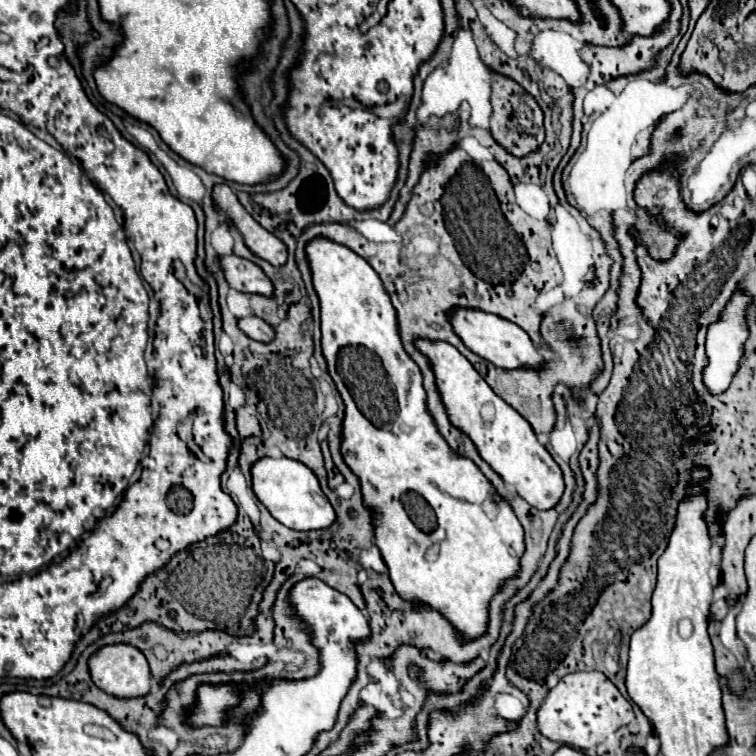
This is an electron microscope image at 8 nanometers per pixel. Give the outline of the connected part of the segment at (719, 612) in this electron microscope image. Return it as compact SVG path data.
M714 599L714 603L712 603L712 619L722 619L722 617L726 617L728 615L728 611L730 611L730 605L728 605L728 601L726 599Z

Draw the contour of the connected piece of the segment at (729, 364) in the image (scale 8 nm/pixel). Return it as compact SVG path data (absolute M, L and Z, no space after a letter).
M742 291L734 293L728 307L724 309L724 315L718 319L718 323L712 323L706 337L706 353L708 353L708 367L704 371L704 383L712 393L722 393L728 389L732 375L738 371L738 361L742 357L742 345L748 339L746 329L746 307L750 305L750 297L746 297Z

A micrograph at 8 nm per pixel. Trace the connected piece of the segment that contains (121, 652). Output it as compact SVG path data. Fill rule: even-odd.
M106 645L90 659L90 675L92 681L102 689L108 691L108 695L118 699L134 699L144 697L152 687L152 675L148 661L144 659L142 651L132 645Z

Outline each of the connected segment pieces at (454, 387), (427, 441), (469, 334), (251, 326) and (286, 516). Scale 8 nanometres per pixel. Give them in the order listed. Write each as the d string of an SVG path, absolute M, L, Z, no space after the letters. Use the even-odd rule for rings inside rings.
M418 339L416 347L430 359L434 367L436 387L442 393L450 421L474 441L482 459L488 461L504 483L512 485L516 493L532 507L544 511L556 507L564 493L564 475L546 447L538 443L532 425L488 387L488 383L456 347L426 339ZM486 411L492 411L492 417L486 415Z
M324 237L312 241L306 253L322 307L322 351L346 405L342 455L348 467L360 477L364 505L374 511L376 545L390 571L390 579L400 597L408 601L414 611L428 605L458 631L462 643L474 641L488 631L492 597L502 589L506 579L514 579L520 571L520 557L526 551L524 529L512 507L496 493L476 463L452 451L440 435L426 407L422 371L404 351L396 309L378 273L360 255ZM406 491L422 495L436 511L438 529L432 535L424 535L408 517L400 501Z
M454 309L450 313L450 321L452 321L456 335L466 343L466 347L472 353L484 357L486 361L494 363L496 367L502 367L502 369L520 369L520 367L522 369L540 369L546 363L546 359L536 349L536 345L528 337L528 333L524 329L520 329L518 325L514 325L512 321L506 321L498 315L476 311L476 309Z
M244 317L238 321L240 329L254 341L262 341L262 343L270 343L274 339L274 327L268 325L264 319L260 317Z
M264 457L254 463L252 479L254 479L252 489L258 501L282 525L294 531L312 531L312 529L328 529L336 521L336 511L332 509L328 497L322 493L314 471L304 463L288 457L282 457L282 459Z

